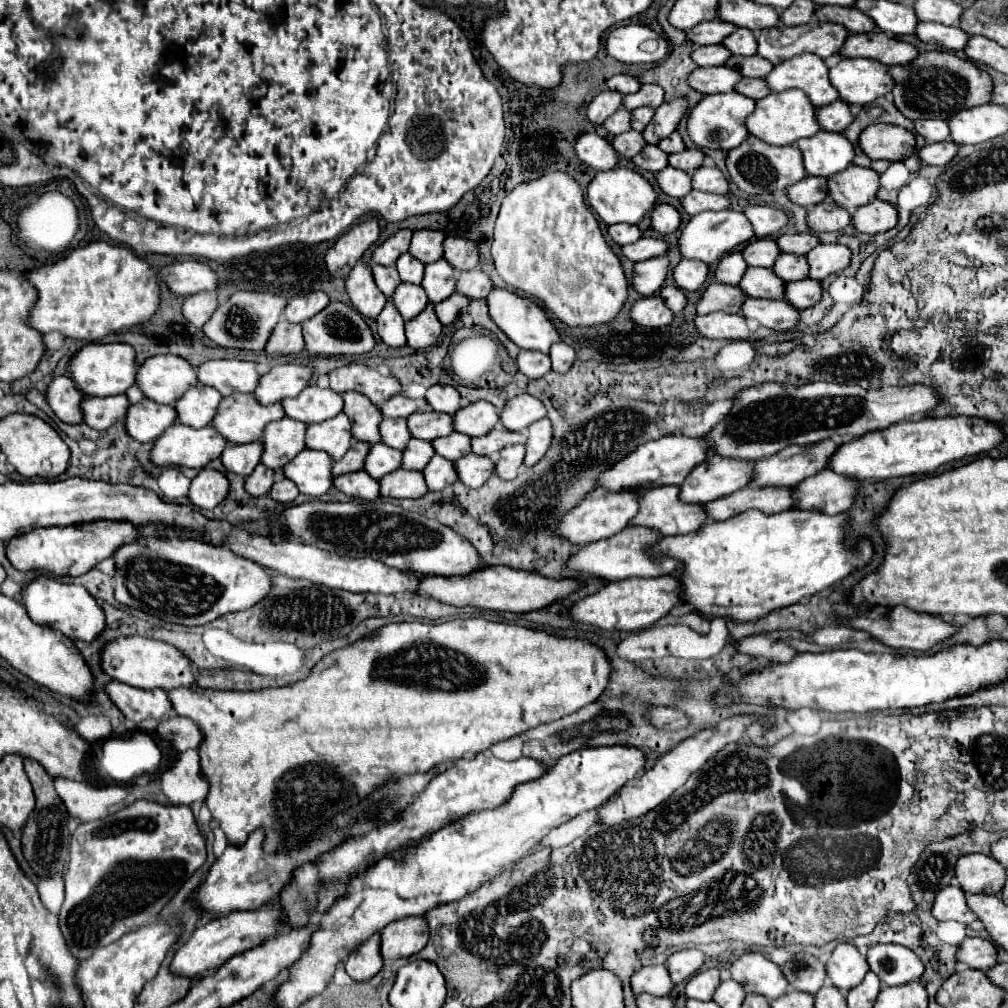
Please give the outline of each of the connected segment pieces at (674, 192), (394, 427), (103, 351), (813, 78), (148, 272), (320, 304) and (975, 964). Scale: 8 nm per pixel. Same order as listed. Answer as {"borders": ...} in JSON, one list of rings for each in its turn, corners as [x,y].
{"borders":[[[[666,166],[664,170],[660,170],[656,174],[656,184],[670,198],[684,198],[692,190],[690,182],[692,180],[690,180],[690,176],[686,172],[682,172],[678,168],[672,168],[672,166]]],[[[382,418],[380,426],[380,436],[382,436],[382,442],[390,448],[396,448],[396,450],[402,450],[406,446],[406,442],[410,440],[410,432],[406,428],[406,420],[386,420]]],[[[86,344],[68,362],[68,378],[72,378],[74,388],[84,396],[112,396],[124,394],[136,382],[134,348],[128,344]]],[[[814,54],[792,56],[772,68],[770,76],[764,78],[772,92],[784,92],[788,88],[798,88],[806,92],[808,100],[820,108],[838,100],[838,92],[828,80],[828,68],[822,58]]],[[[92,242],[76,248],[64,260],[34,268],[26,280],[36,288],[38,300],[30,310],[28,324],[40,334],[60,332],[66,338],[84,342],[102,340],[108,332],[118,332],[146,322],[158,310],[158,282],[152,268],[124,246]]],[[[312,292],[306,296],[296,296],[296,298],[288,300],[288,304],[284,308],[284,318],[292,324],[302,324],[302,322],[310,320],[312,316],[316,316],[322,308],[326,308],[328,302],[330,300],[324,292]]],[[[964,938],[958,946],[956,960],[964,962],[968,968],[986,972],[996,964],[996,948],[984,938]]]]}

